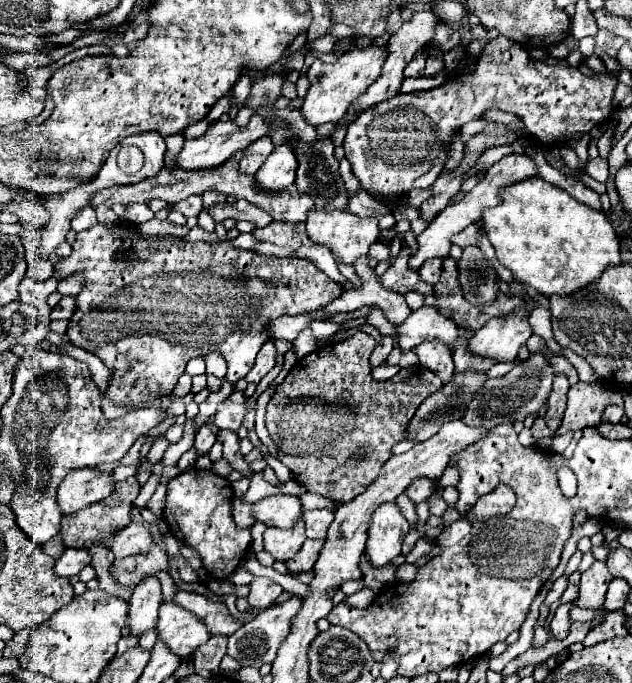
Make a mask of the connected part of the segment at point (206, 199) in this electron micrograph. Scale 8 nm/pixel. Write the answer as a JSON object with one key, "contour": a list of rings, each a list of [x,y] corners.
{"contour":[[[203,193],[203,211],[209,211],[213,205],[225,203],[225,195],[223,193]]]}

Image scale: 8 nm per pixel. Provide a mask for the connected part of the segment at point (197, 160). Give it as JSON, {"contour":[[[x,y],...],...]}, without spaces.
{"contour":[[[251,117],[251,123],[247,127],[239,127],[233,121],[217,121],[211,123],[209,129],[195,139],[185,139],[185,145],[181,149],[181,153],[177,155],[177,167],[179,169],[209,169],[209,167],[217,167],[223,161],[227,161],[235,151],[245,149],[249,143],[253,143],[255,139],[267,135],[267,123],[263,121],[263,117]]]}

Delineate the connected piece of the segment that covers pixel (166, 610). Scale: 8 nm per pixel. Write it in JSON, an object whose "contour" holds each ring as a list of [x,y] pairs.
{"contour":[[[159,573],[159,581],[163,587],[163,603],[159,609],[157,633],[159,639],[179,657],[189,657],[199,645],[203,645],[211,633],[207,627],[193,615],[175,605],[173,599],[173,579],[167,573]]]}

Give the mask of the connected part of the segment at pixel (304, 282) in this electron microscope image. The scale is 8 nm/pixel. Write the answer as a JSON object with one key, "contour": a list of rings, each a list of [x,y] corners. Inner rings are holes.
{"contour":[[[101,223],[77,233],[71,255],[55,264],[55,275],[59,279],[76,272],[85,275],[85,289],[77,295],[77,311],[69,319],[65,335],[73,345],[97,355],[115,371],[107,393],[114,403],[123,406],[127,401],[147,401],[151,397],[171,395],[177,379],[185,373],[187,361],[199,355],[205,357],[207,351],[225,355],[229,365],[227,377],[231,377],[231,381],[243,379],[255,363],[259,345],[267,341],[263,329],[269,319],[315,311],[341,295],[341,285],[327,279],[309,259],[265,257],[237,249],[225,241],[217,245],[205,241],[187,243],[171,235],[143,239],[127,227],[107,227]],[[123,251],[133,251],[135,255],[121,259],[119,255]]]}

